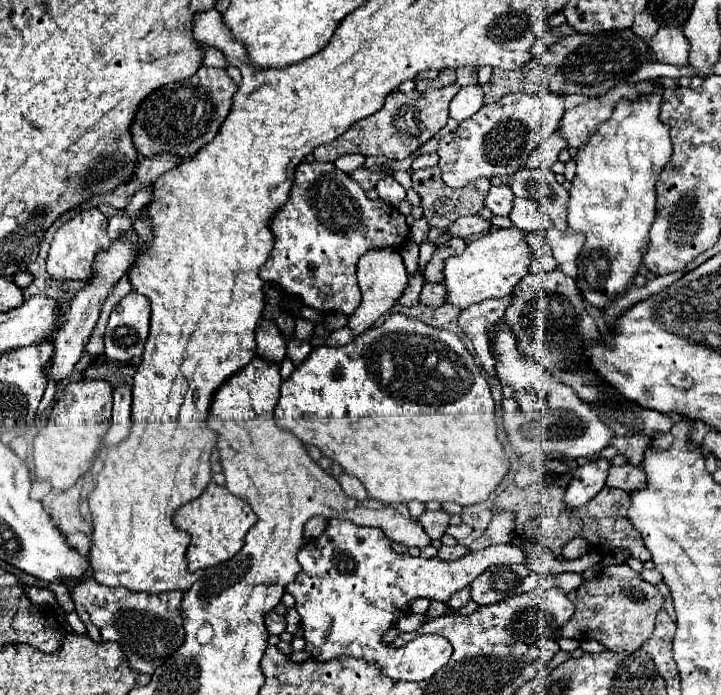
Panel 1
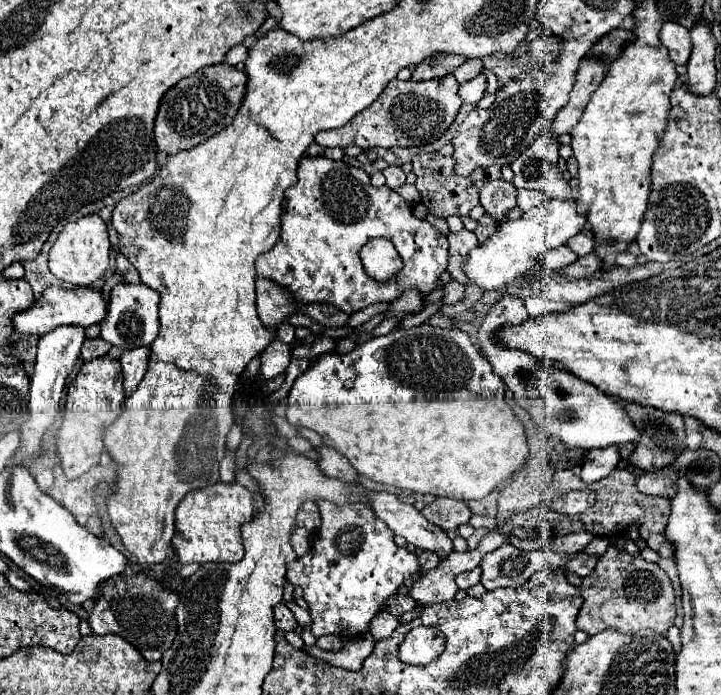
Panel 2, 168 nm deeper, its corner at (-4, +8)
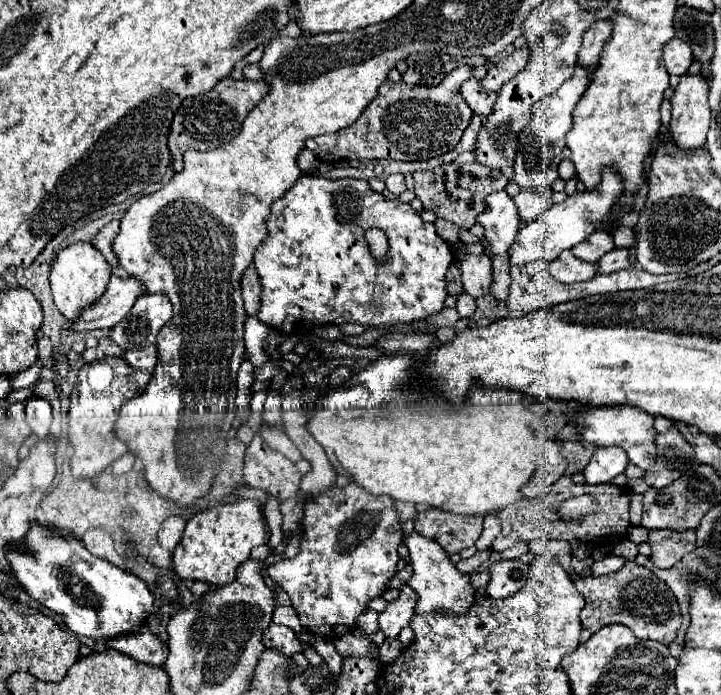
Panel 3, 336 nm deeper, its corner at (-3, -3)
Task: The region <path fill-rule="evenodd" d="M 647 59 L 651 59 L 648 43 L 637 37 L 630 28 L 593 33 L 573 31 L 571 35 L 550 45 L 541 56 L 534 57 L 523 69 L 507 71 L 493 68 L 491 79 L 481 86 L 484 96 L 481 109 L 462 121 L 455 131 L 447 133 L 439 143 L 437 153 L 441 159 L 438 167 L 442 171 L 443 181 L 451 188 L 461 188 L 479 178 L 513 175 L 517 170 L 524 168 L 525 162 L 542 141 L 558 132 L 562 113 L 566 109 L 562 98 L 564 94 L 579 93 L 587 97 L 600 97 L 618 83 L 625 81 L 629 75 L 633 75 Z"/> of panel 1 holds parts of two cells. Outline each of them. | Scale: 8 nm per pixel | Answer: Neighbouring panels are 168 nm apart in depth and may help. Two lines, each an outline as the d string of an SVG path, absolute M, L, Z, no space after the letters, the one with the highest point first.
M630 28L593 33L573 31L571 35L550 45L541 56L534 57L523 69L507 71L493 68L491 79L481 86L482 96L484 104L494 103L504 95L515 92L553 92L562 95L579 93L596 98L633 75L647 59L651 59L648 43L637 37Z
M515 92L494 103L483 104L475 115L441 139L437 153L441 157L438 167L443 181L451 188L461 188L479 178L505 177L524 168L540 143L558 132L566 109L562 96L553 92Z

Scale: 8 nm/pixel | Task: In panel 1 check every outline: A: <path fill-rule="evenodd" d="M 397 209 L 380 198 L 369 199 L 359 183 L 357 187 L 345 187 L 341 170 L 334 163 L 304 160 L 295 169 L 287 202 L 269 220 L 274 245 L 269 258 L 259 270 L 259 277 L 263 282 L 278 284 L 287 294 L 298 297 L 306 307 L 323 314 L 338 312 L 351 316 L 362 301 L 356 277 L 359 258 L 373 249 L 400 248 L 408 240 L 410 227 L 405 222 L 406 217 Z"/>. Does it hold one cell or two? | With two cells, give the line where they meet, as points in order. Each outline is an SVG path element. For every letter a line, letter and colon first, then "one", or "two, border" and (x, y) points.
A: one

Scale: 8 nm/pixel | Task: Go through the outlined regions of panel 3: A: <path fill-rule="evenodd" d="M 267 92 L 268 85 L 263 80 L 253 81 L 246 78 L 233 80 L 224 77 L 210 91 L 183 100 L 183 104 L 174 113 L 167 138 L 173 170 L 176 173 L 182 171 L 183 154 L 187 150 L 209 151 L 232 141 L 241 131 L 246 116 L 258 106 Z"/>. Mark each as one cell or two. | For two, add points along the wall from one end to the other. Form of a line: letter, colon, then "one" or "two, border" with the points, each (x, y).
A: one

